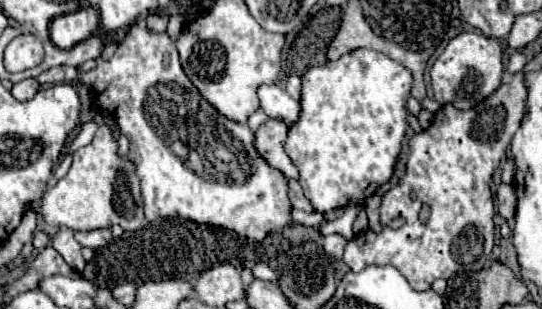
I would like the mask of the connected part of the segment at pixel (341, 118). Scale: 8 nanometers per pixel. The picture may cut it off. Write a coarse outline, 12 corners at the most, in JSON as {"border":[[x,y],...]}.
{"border":[[353,49],[301,75],[285,153],[313,209],[393,175],[413,77]]}

